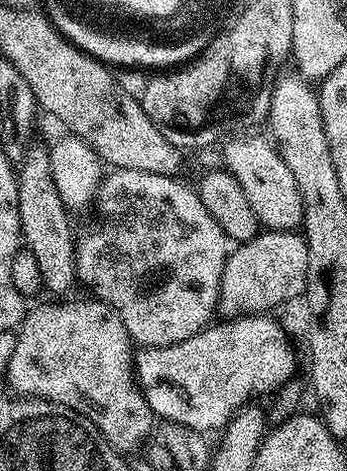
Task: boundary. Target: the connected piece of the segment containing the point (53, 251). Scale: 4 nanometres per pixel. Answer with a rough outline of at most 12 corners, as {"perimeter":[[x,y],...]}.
{"perimeter":[[51,151],[17,166],[21,242],[43,290],[77,286],[76,231],[53,184]]}

